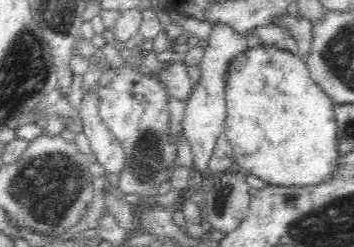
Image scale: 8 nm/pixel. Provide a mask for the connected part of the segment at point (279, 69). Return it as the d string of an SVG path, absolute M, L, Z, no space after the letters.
M260 43L260 45L250 48L245 46L244 49L232 59L225 80L224 91L226 92L227 116L224 122L225 129L223 131L225 132L227 141L229 141L233 148L233 161L235 166L242 174L255 173L262 177L266 183L272 182L276 185L298 185L298 183L301 182L312 185L313 182L320 181L321 178L324 178L325 175L333 169L333 162L337 157L336 143L338 139L333 112L334 103L332 103L332 100L326 95L326 92L311 78L311 73L305 58L296 52L286 50L282 44L268 45L266 43Z

